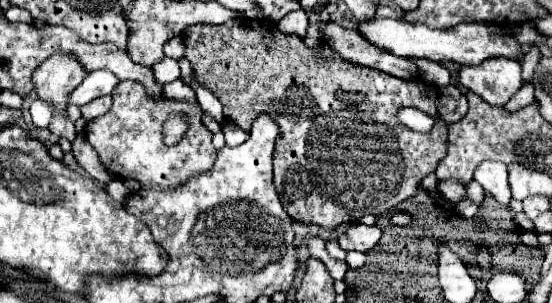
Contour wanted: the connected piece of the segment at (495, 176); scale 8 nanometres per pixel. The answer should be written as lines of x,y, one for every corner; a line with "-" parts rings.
484,161
474,171
474,181
478,181
500,205
512,211
510,207
510,185
508,185
508,173
506,165
498,161

